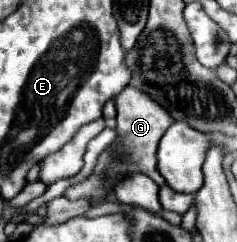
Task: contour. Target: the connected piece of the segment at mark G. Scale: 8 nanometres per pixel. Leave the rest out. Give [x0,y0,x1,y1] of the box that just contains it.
[64,88,174,204]

